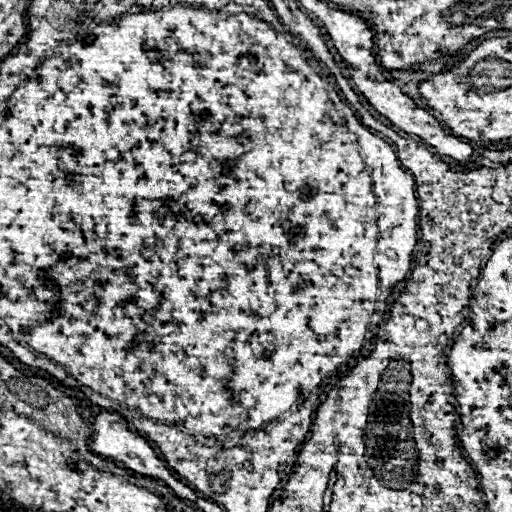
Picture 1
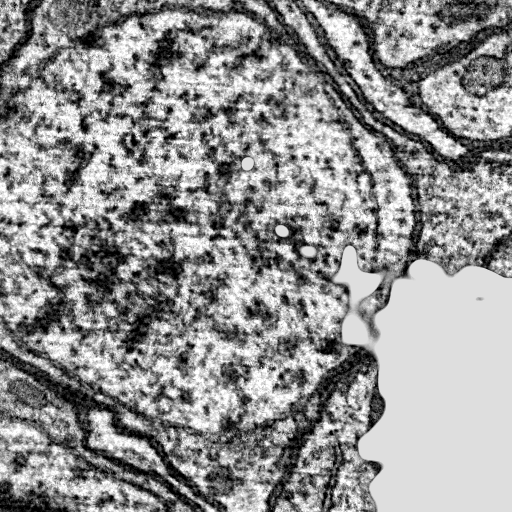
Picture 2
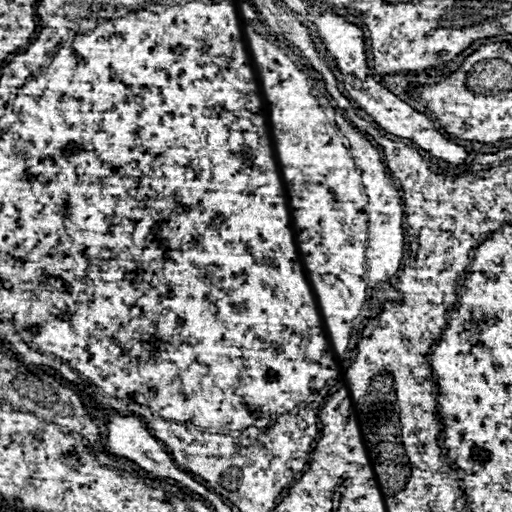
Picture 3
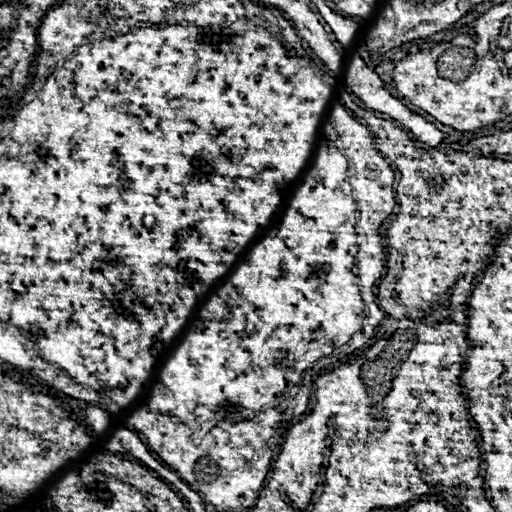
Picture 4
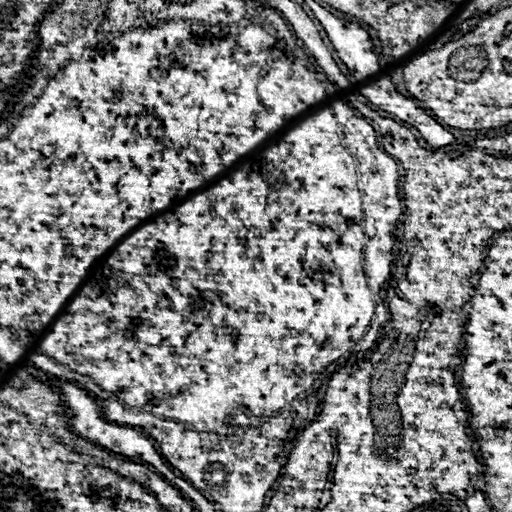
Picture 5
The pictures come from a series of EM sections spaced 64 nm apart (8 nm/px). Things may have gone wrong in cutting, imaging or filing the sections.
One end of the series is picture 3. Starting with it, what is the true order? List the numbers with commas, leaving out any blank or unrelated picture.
3, 1, 2, 5, 4

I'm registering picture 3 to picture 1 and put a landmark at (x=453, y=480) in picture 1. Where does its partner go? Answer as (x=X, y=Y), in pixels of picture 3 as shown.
(x=441, y=484)

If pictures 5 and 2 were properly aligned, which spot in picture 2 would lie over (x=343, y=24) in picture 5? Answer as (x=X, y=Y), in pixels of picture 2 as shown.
(x=335, y=14)

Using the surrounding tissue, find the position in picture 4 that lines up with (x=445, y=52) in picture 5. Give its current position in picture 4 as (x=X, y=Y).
(x=437, y=52)

